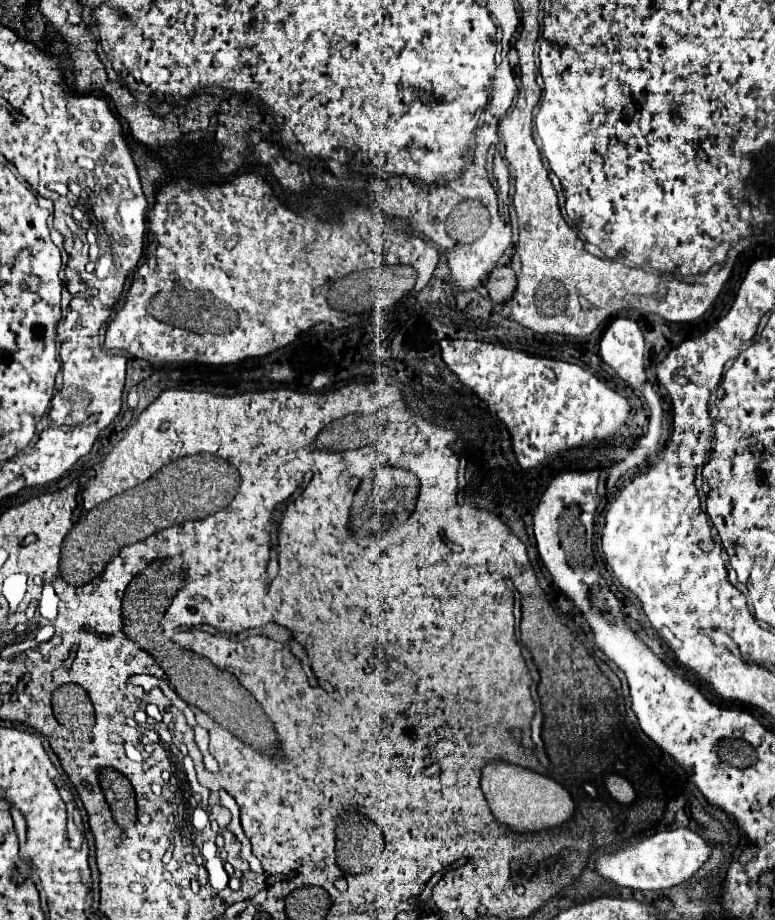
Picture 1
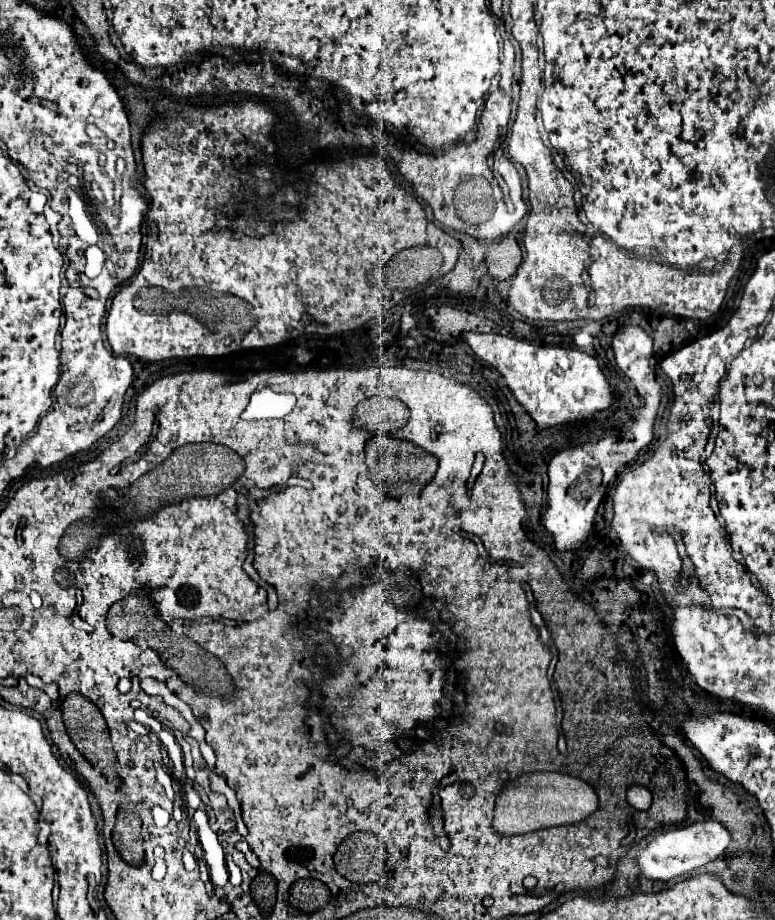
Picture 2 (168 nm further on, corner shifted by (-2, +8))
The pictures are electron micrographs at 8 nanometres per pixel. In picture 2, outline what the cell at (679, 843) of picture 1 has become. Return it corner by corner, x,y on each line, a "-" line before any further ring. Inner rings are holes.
696,821
692,825
680,825
662,831
658,837
654,837
644,849
638,851
634,857
640,873
654,881
670,881
674,877
682,877
692,873
694,869
706,865
724,853
724,849
730,843
730,833
724,825
718,821

